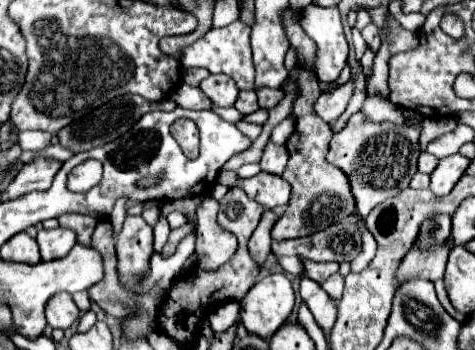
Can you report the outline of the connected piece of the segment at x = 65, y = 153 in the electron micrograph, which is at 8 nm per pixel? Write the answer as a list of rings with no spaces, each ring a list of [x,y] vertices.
[[[52,144],[52,148],[48,148],[46,154],[52,156],[52,158],[56,158],[56,160],[60,160],[60,162],[66,162],[74,152],[68,150],[68,148],[64,148],[64,146],[60,146],[60,144]]]

